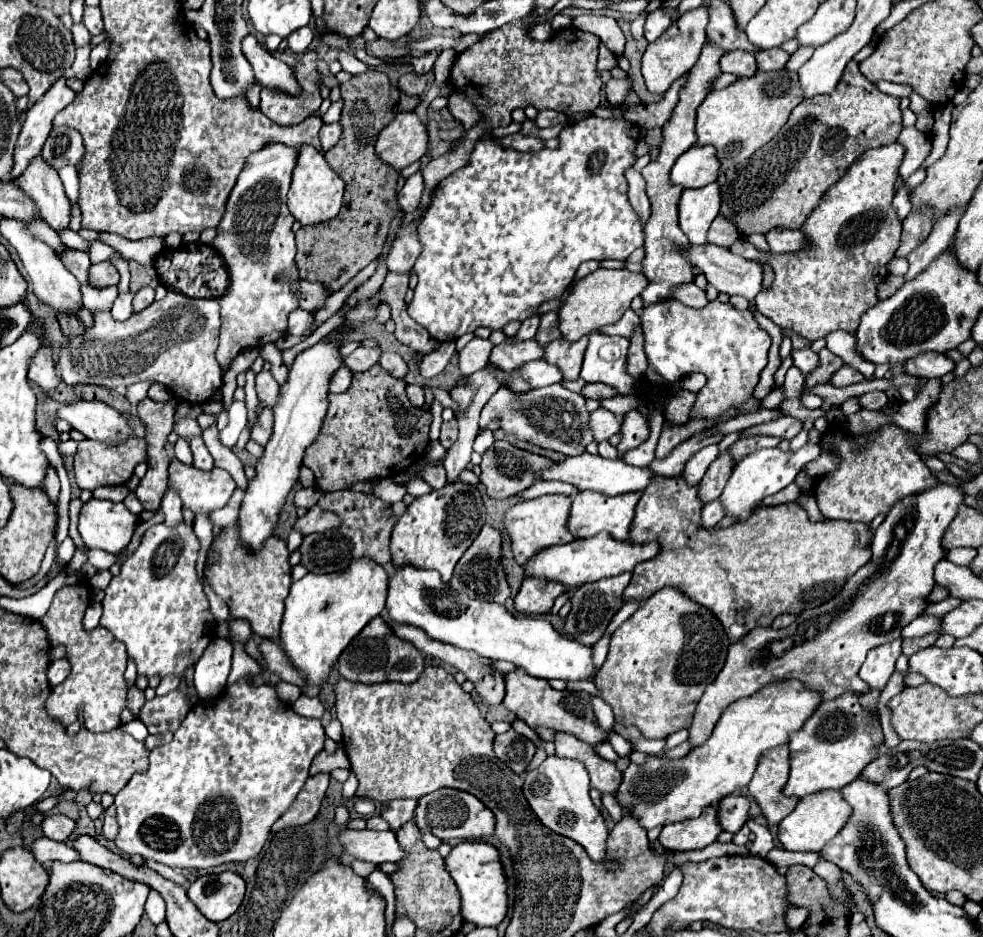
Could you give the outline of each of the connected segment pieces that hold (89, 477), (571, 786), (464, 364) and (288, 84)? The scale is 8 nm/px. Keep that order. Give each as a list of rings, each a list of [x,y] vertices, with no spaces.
[[[144,438],[128,440],[128,444],[120,444],[120,448],[108,448],[106,444],[96,444],[94,440],[84,440],[78,444],[78,452],[74,454],[74,476],[76,484],[82,490],[94,490],[98,486],[116,486],[126,484],[128,478],[134,474],[134,466],[146,460]]]
[[[554,754],[554,756],[548,756],[536,770],[526,774],[522,790],[534,814],[540,818],[540,822],[546,828],[578,842],[596,864],[606,864],[610,870],[616,870],[618,862],[606,850],[606,838],[610,830],[604,822],[604,816],[588,796],[588,790],[590,790],[588,782],[590,782],[588,772],[580,762],[560,758]]]
[[[474,338],[472,342],[468,342],[462,348],[462,352],[458,354],[458,364],[460,364],[462,376],[470,376],[470,374],[478,372],[480,368],[484,368],[484,364],[488,364],[488,360],[490,360],[490,350],[492,350],[490,340]]]
[[[248,34],[242,40],[242,52],[252,64],[256,72],[256,80],[266,88],[278,88],[288,94],[300,92],[300,86],[296,84],[296,78],[292,76],[292,68],[284,64],[282,60],[274,58],[252,34]]]

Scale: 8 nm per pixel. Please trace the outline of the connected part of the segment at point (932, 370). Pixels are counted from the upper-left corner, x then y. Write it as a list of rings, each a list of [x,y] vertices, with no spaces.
[[[926,352],[924,356],[916,356],[914,362],[906,364],[906,372],[918,378],[942,378],[944,374],[952,372],[956,368],[956,364],[944,356],[944,354],[936,354],[936,352]]]

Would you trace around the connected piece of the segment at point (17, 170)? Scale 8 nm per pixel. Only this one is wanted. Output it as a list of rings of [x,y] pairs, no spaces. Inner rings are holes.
[[[66,78],[58,80],[28,112],[22,124],[22,132],[18,136],[14,148],[14,168],[10,172],[10,180],[18,180],[18,176],[28,168],[28,164],[40,154],[50,130],[54,116],[74,100],[74,92],[66,86]]]

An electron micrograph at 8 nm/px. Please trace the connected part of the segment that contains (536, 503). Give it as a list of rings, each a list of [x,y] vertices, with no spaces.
[[[550,494],[550,496],[540,496],[534,500],[524,500],[516,506],[512,506],[506,512],[504,524],[506,530],[512,538],[512,552],[516,562],[524,568],[528,564],[528,560],[550,546],[558,546],[558,544],[566,544],[576,540],[570,532],[568,532],[568,516],[570,516],[570,506],[572,506],[572,498],[570,496],[562,496],[562,494]]]

